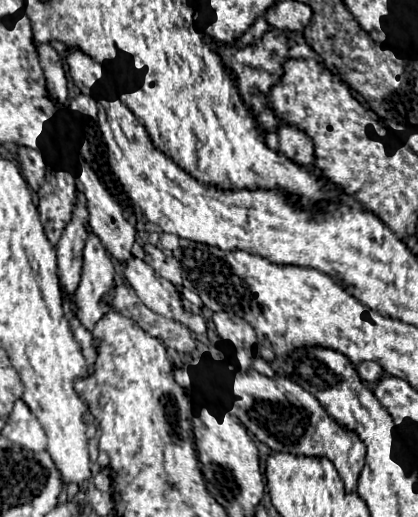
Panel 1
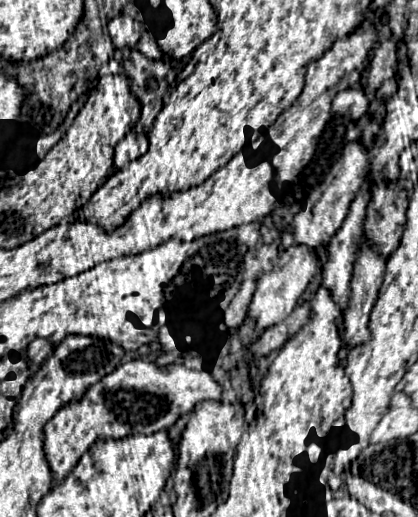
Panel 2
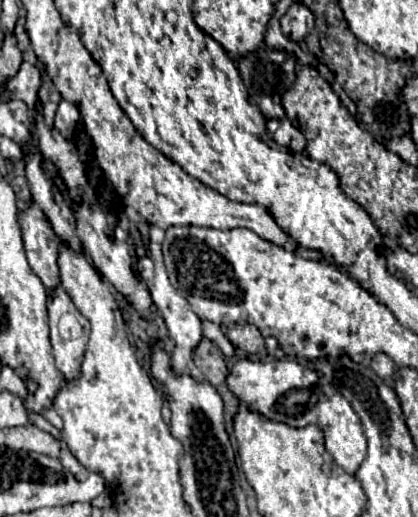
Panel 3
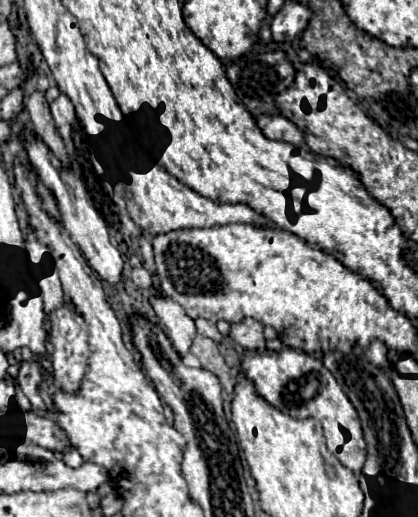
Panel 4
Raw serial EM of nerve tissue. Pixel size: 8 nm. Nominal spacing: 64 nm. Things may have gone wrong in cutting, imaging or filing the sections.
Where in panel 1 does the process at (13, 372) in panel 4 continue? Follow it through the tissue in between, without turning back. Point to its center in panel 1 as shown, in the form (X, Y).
(23, 429)

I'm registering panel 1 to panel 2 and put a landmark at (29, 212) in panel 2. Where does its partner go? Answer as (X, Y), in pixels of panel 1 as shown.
(416, 207)

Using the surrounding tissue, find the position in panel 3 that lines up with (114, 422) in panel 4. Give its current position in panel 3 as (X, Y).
(113, 430)

